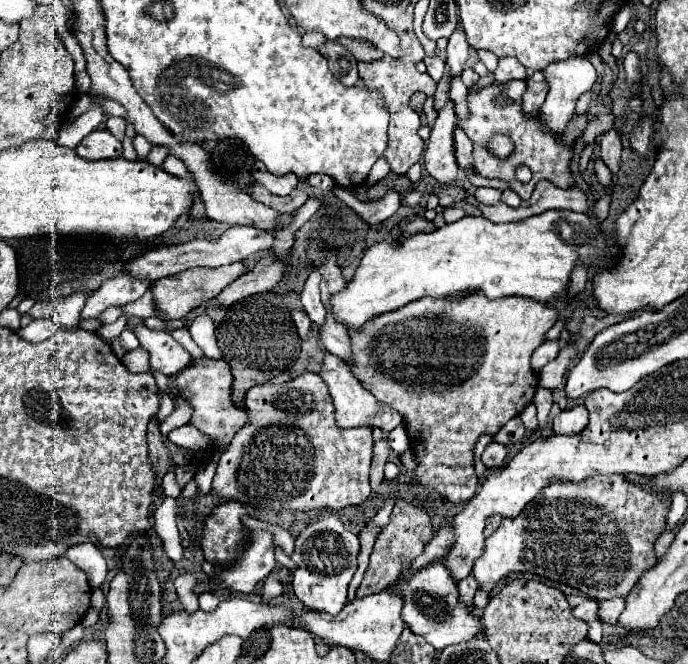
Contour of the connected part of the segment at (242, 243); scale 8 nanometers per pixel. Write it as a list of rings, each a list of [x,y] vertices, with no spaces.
[[[232,226],[218,240],[192,240],[192,242],[176,244],[176,246],[154,248],[150,252],[146,252],[144,256],[138,256],[136,260],[132,260],[122,270],[122,274],[130,274],[132,278],[146,278],[148,282],[156,282],[164,276],[174,276],[182,270],[196,268],[196,266],[224,266],[230,262],[246,260],[254,252],[268,250],[272,246],[272,242],[274,242],[274,236],[270,232],[264,232],[264,230],[258,230],[252,226]]]

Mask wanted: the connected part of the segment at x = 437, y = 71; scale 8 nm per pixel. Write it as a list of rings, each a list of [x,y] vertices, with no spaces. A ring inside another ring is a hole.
[[[434,54],[434,56],[424,56],[422,62],[426,64],[426,72],[438,82],[442,78],[442,74],[444,74],[444,62],[442,62],[442,58],[438,54]]]

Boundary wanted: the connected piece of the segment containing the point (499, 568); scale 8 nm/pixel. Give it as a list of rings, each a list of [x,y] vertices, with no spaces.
[[[596,474],[580,482],[560,482],[552,478],[548,486],[544,486],[542,492],[534,498],[534,502],[530,502],[530,506],[522,510],[522,514],[518,514],[516,518],[504,518],[498,530],[486,538],[484,554],[476,560],[472,576],[480,582],[480,588],[488,592],[492,592],[500,578],[516,570],[574,586],[576,590],[582,590],[588,598],[624,598],[634,588],[642,572],[656,562],[654,542],[666,528],[670,504],[672,500],[668,496],[656,496],[644,490],[640,484],[626,480],[626,476],[622,474]]]

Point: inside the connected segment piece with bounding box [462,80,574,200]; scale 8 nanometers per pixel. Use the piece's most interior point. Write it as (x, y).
(496, 108)

